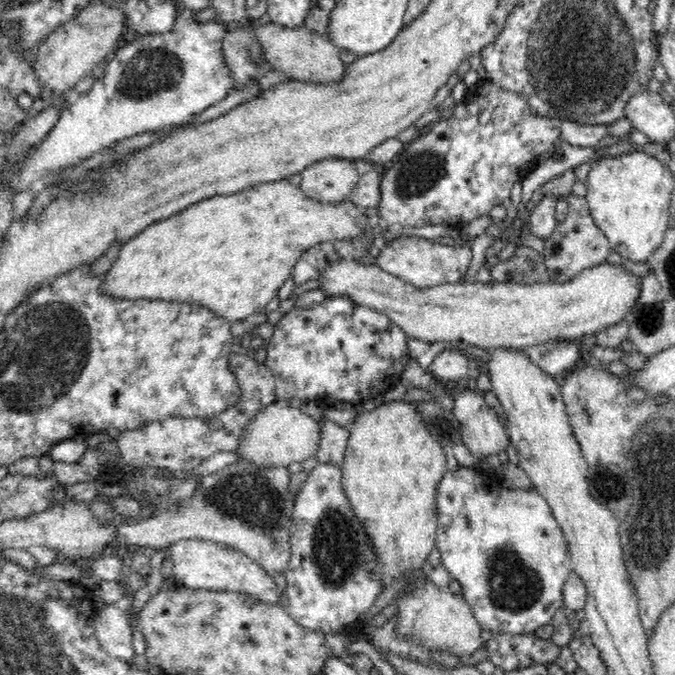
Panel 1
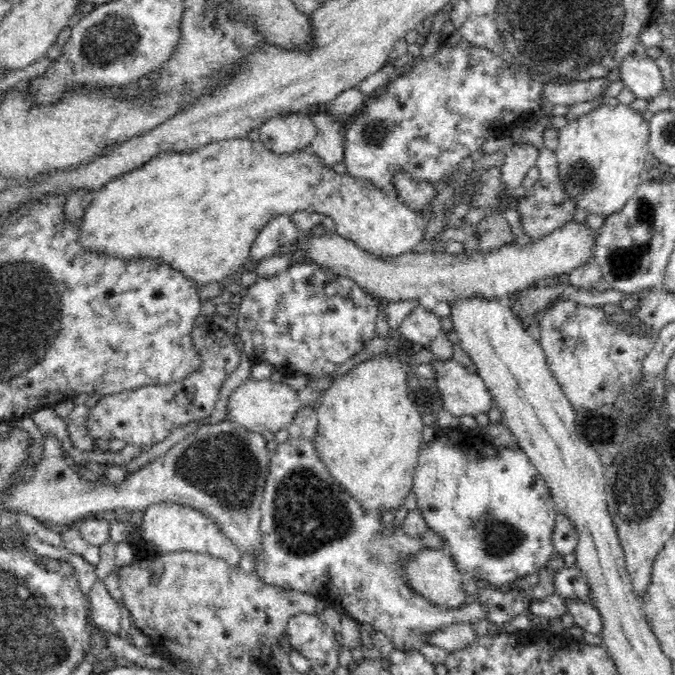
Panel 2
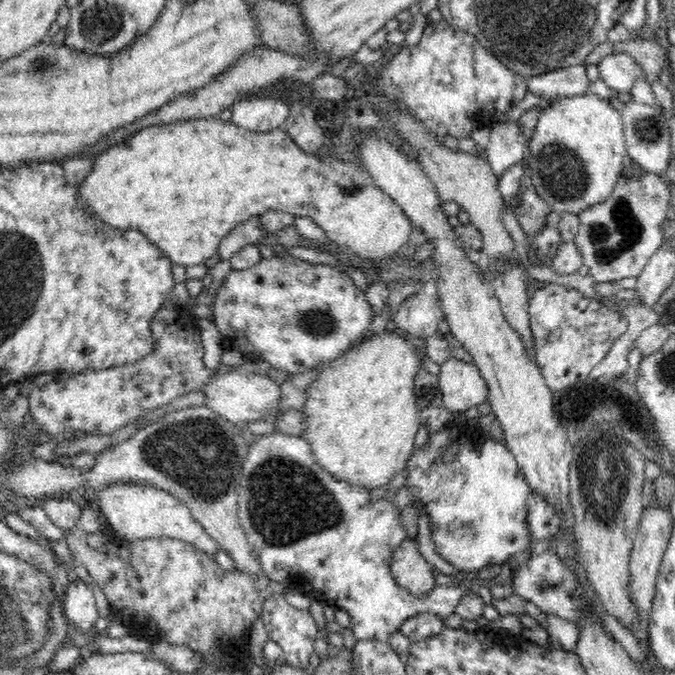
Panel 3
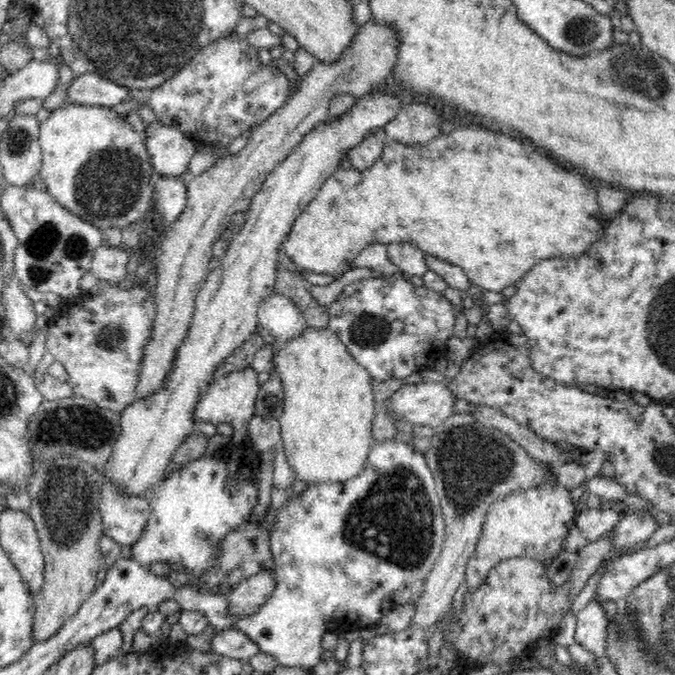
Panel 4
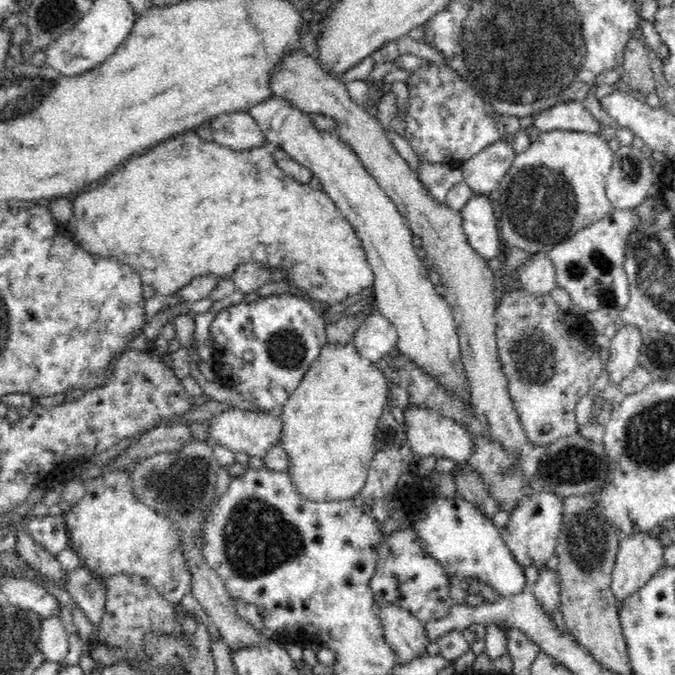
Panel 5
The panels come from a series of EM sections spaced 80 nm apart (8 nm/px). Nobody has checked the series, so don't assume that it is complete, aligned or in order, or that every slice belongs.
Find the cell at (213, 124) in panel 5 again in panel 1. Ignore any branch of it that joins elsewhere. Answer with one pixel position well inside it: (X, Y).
(330, 181)

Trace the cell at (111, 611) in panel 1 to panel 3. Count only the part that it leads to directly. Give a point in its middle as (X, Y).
(82, 610)

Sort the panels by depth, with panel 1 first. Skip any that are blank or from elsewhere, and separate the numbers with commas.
1, 2, 3, 4, 5

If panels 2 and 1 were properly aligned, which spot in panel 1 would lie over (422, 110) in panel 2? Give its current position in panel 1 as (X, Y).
(459, 155)

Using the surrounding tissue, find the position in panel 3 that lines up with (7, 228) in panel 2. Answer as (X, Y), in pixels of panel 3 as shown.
(0, 200)

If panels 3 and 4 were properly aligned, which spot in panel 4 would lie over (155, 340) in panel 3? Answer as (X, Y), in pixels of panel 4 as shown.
(513, 359)

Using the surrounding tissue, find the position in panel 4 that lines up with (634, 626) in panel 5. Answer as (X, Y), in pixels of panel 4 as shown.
(21, 602)

